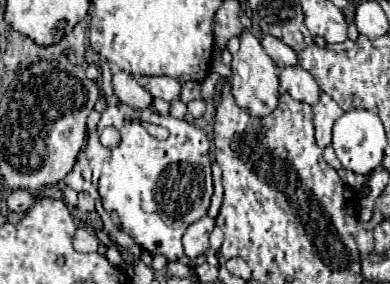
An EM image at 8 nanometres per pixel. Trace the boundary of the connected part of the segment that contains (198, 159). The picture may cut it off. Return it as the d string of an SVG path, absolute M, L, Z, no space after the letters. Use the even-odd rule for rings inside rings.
M110 105L104 109L98 127L90 133L84 153L90 167L100 171L98 193L102 205L106 211L114 210L120 215L122 231L150 255L164 255L168 263L182 259L182 235L188 225L208 213L214 193L210 139L206 133L182 119L162 117L152 109L132 111L128 105ZM140 121L168 129L168 139L160 141L152 137ZM110 125L122 133L122 141L116 149L106 149L98 141L98 135Z

